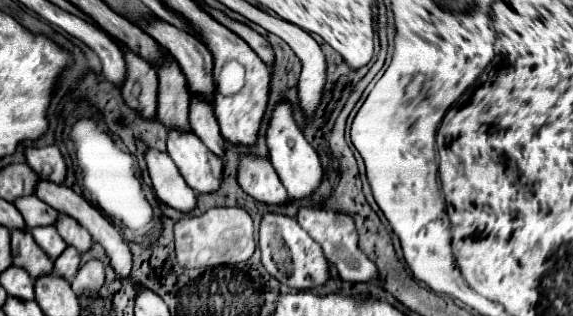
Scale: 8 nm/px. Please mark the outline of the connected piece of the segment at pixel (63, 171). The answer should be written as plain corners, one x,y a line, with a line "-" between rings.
55,145
27,149
27,163
45,181
63,185
67,179
67,163

